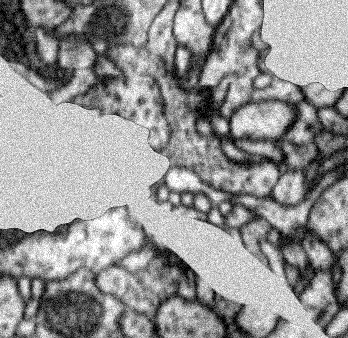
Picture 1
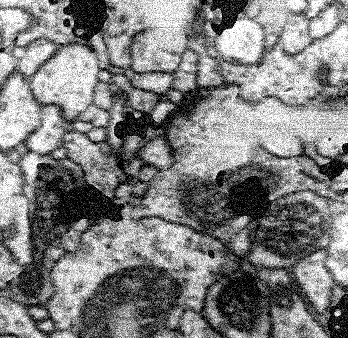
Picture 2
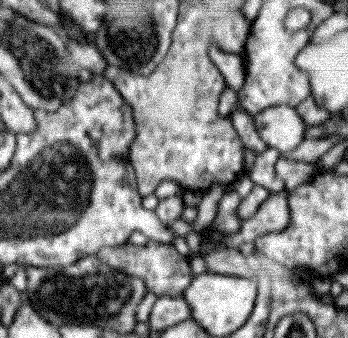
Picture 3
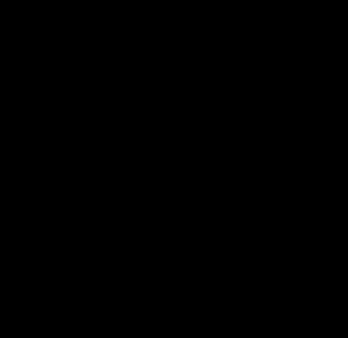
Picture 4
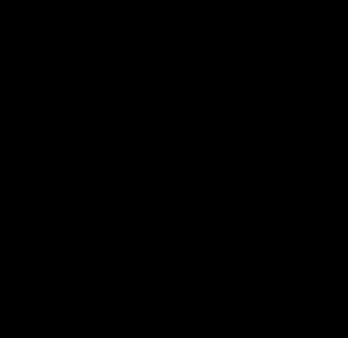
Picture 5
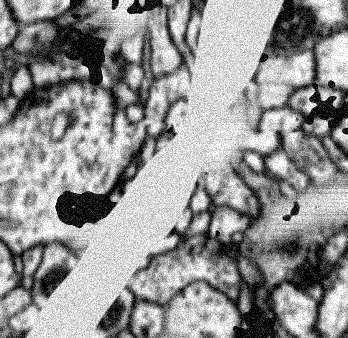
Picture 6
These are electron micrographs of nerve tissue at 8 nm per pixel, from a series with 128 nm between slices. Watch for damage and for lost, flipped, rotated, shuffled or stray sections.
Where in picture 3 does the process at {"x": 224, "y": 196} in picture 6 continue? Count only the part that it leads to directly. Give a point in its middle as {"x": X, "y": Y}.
{"x": 180, "y": 138}

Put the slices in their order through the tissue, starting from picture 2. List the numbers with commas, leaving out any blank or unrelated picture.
2, 3, 1, 6

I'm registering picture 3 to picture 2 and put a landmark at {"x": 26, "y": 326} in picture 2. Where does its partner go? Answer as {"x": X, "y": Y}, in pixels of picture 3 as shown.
{"x": 16, "y": 287}

